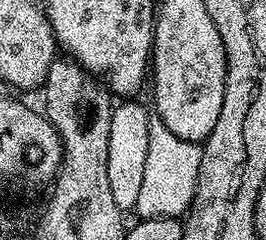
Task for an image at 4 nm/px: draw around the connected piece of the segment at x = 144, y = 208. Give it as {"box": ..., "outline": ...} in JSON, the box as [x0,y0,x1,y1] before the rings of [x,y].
{"box":[135,111,202,219],"outline":[[[154,111],[148,114],[145,125],[149,129],[148,152],[135,211],[142,219],[180,218],[190,210],[192,197],[195,195],[202,148],[198,144],[177,137]]]}

